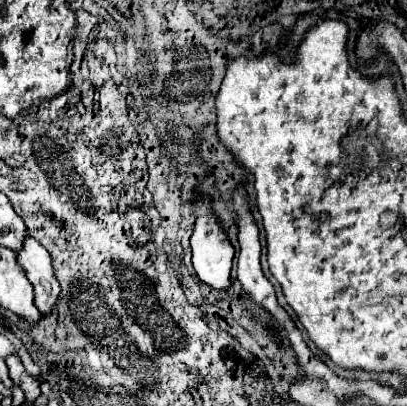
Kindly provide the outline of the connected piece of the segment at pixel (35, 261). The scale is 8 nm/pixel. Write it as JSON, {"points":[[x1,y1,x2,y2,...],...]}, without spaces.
{"points":[[27,236,21,250,17,252,17,262,23,266,23,272,27,272,27,278,35,288,35,306,39,312,49,314,61,290,51,266,49,252,35,238]]}

